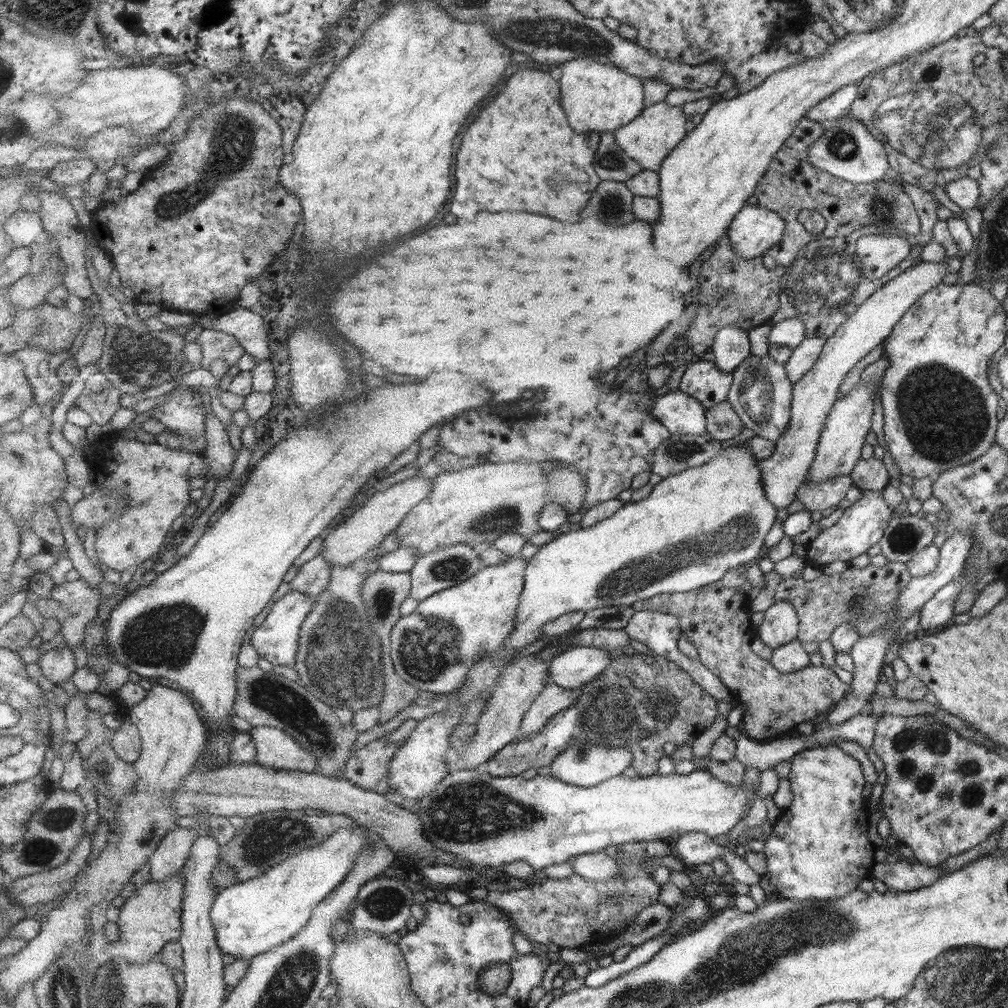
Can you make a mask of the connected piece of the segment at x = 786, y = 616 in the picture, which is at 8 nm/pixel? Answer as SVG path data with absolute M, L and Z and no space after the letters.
M778 601L764 611L758 638L770 648L778 648L797 638L799 618L790 601Z

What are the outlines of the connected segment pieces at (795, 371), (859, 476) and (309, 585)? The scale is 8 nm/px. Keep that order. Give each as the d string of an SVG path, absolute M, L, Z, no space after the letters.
M805 338L796 348L792 349L788 361L783 364L792 383L798 382L808 370L812 370L825 342L824 338Z
M872 457L868 460L858 460L849 474L853 486L862 491L884 491L890 476L883 460Z
M317 556L301 566L299 573L291 580L291 590L318 598L332 584L331 563L325 556Z

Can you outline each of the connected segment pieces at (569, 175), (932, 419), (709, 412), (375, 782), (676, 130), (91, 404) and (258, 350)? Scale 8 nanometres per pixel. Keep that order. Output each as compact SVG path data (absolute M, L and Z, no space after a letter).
M520 70L516 72L504 90L480 112L476 122L464 136L462 152L458 156L458 192L452 204L452 212L460 218L476 222L482 210L490 212L532 212L546 214L552 218L570 220L572 214L580 212L592 200L594 192L603 178L594 166L598 148L602 142L602 131L574 132L568 122L569 114L564 112L562 84L542 70Z
M972 282L969 283L962 283L962 284L954 284L954 285L946 285L944 283L940 283L934 288L930 289L927 293L924 293L914 304L902 315L902 318L898 321L898 324L894 326L892 329L892 334L886 338L885 346L883 355L886 357L888 356L889 360L889 367L886 368L885 374L882 377L882 388L880 388L880 402L882 402L883 412L884 412L884 440L886 444L888 444L888 450L890 451L890 456L894 461L894 464L898 466L898 470L900 470L901 474L906 474L906 476L912 476L913 479L924 479L927 476L931 478L937 477L940 473L946 472L946 470L954 469L956 466L963 466L973 462L976 458L982 457L982 454L985 454L994 444L995 442L995 433L997 432L997 427L999 424L998 416L996 410L998 410L998 396L994 389L990 386L988 382L988 375L987 375L987 365L988 360L993 356L994 352L1000 348L1004 344L1004 340L1006 338L1007 330L1006 324L1004 321L1006 320L1006 310L1002 306L1002 303L994 296L989 290L984 288L980 288L978 284L973 284Z
M726 399L712 408L705 409L705 426L707 432L718 441L730 440L740 435L744 429L736 411Z
M384 736L357 751L346 765L345 778L380 794L396 792L390 782L390 769L404 742L388 739L389 736Z
M659 102L652 106L646 107L644 112L636 120L632 121L629 125L623 126L615 133L617 136L618 144L630 158L638 160L644 169L650 169L660 172L669 158L670 154L674 153L677 146L690 136L686 122L690 117L684 112L682 105L672 106L668 102Z
M96 372L86 380L86 389L77 398L77 407L86 411L95 424L110 425L122 408L122 393L108 375Z
M234 304L232 312L226 312L218 318L194 314L194 319L204 329L215 328L236 336L246 353L252 355L256 361L269 360L272 356L266 319L252 309Z

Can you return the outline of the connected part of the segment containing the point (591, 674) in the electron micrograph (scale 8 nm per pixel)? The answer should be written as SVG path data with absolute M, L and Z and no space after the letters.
M577 646L563 651L552 660L554 682L565 690L581 689L617 660L609 651L596 646Z

